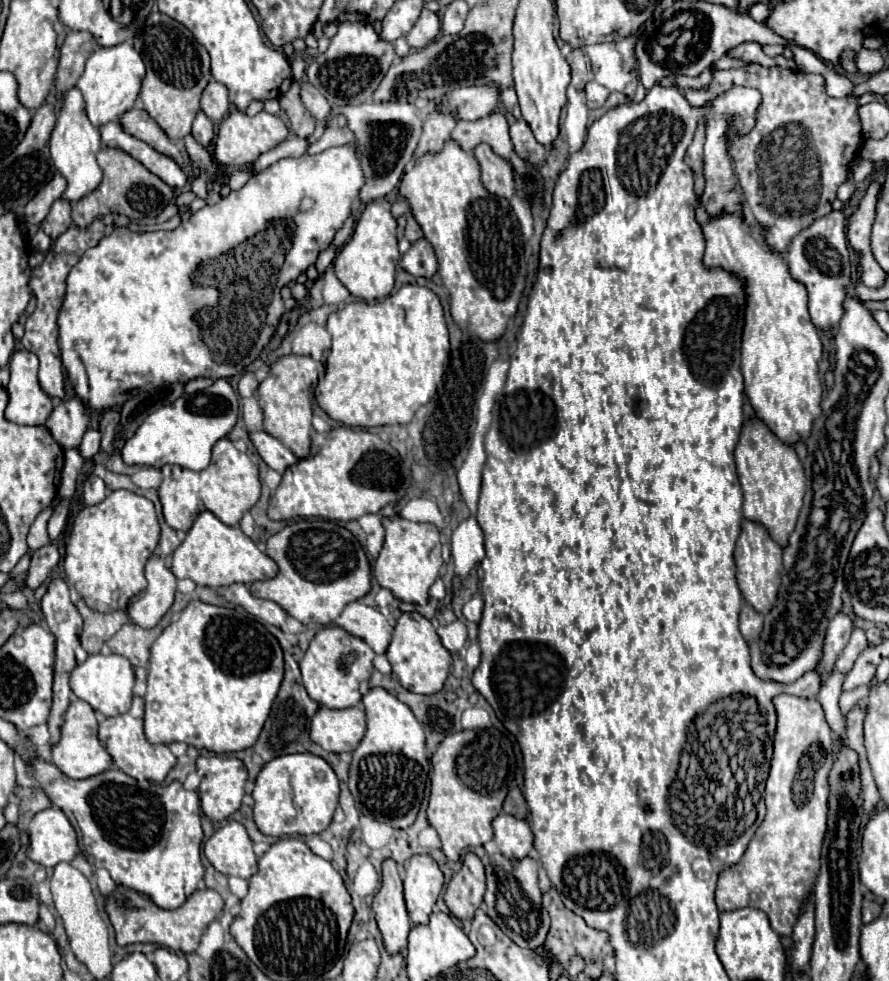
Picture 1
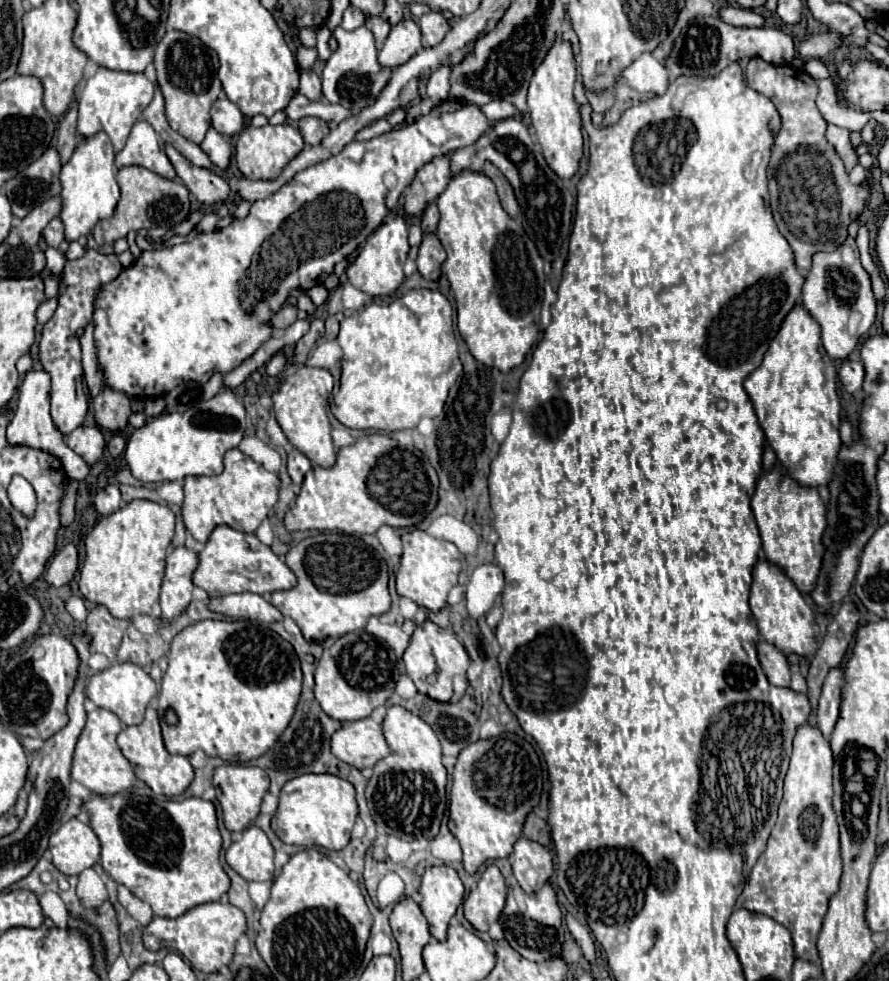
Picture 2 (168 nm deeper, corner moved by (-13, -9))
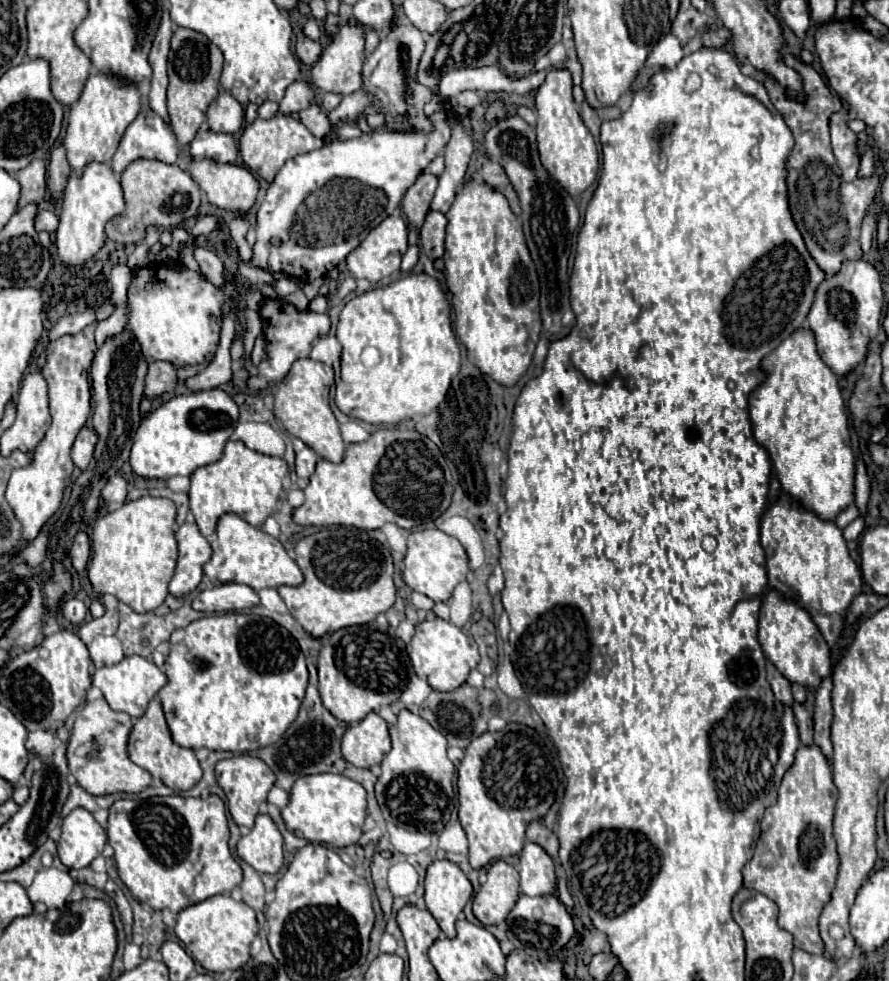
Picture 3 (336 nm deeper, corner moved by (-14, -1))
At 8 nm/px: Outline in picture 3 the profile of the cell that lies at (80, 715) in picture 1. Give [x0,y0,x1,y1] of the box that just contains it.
[66,699,152,795]

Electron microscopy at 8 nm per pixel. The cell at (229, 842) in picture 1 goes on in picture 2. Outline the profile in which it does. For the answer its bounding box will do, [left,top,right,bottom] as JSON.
[225,825,273,881]

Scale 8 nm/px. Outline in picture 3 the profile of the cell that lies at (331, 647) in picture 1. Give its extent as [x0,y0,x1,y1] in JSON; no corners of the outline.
[318,621,412,723]

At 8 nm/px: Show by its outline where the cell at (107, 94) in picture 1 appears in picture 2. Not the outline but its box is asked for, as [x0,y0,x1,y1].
[77,67,155,151]

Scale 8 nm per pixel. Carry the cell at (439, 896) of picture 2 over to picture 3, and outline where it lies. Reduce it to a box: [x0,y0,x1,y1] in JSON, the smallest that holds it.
[424,859,472,939]

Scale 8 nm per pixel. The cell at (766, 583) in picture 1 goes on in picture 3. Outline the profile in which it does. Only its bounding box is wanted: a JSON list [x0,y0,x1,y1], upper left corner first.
[758,591,832,691]

